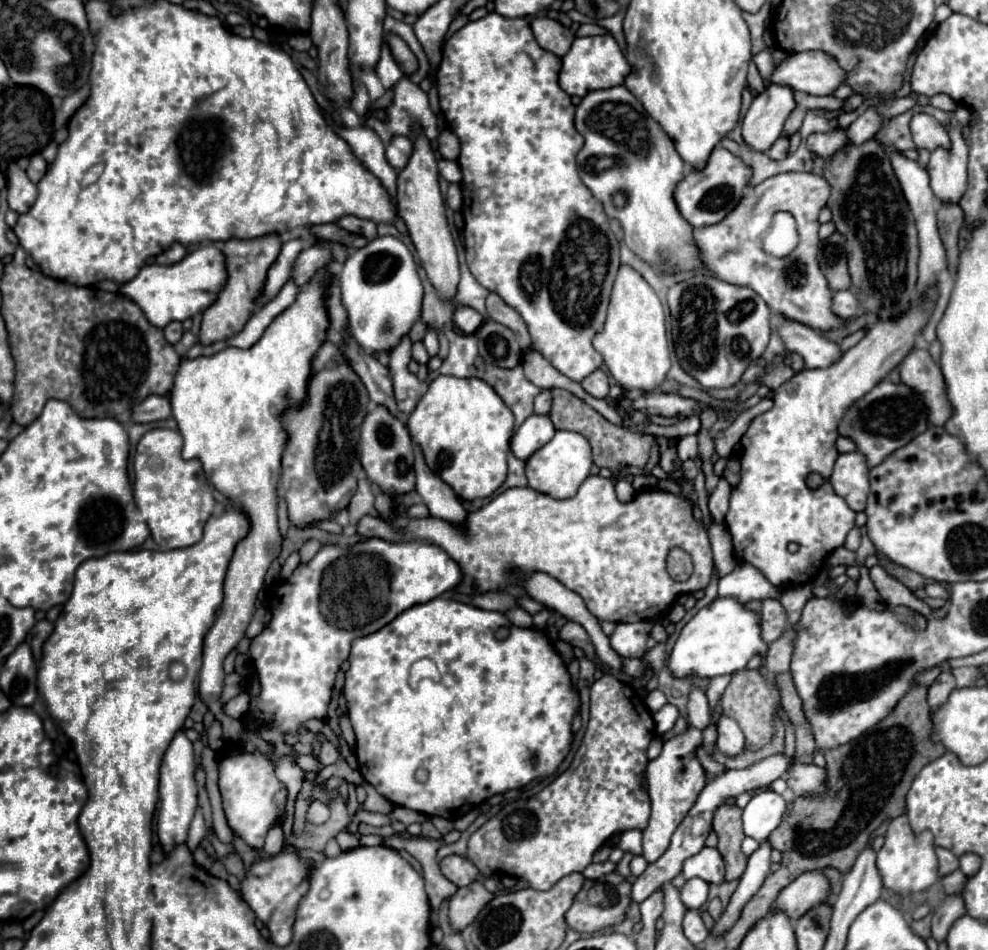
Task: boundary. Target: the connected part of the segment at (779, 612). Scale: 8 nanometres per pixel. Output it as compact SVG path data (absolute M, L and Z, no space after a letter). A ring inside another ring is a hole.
M777 599L761 601L761 637L769 645L783 635L787 629L787 613Z

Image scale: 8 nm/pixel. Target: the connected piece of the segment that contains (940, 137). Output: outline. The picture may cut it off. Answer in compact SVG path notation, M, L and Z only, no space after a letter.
M917 113L911 119L911 133L917 149L927 149L927 151L935 151L939 147L951 149L951 139L947 137L945 125L941 125L935 117L927 113Z

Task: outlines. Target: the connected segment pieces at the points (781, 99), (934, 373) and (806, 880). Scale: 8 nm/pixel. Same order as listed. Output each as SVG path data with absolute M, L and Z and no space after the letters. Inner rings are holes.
M769 85L759 93L741 123L743 141L759 153L769 151L769 147L781 137L783 123L795 109L793 91L781 85Z
M913 349L899 363L901 381L921 393L925 405L929 407L929 423L945 425L951 417L951 405L945 395L945 381L939 365L931 359L927 349Z
M815 869L799 875L787 889L779 893L773 909L785 911L789 917L797 919L811 907L823 903L831 895L831 881L825 869Z

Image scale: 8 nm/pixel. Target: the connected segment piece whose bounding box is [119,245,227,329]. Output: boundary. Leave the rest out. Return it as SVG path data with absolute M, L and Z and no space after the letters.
M201 245L179 263L143 265L141 271L131 281L119 287L119 293L135 301L143 309L151 325L163 329L171 321L185 321L193 317L195 313L201 313L203 309L207 309L215 301L219 289L223 289L225 279L227 279L227 273L225 273L225 261L223 261L221 249L211 245L209 247Z

